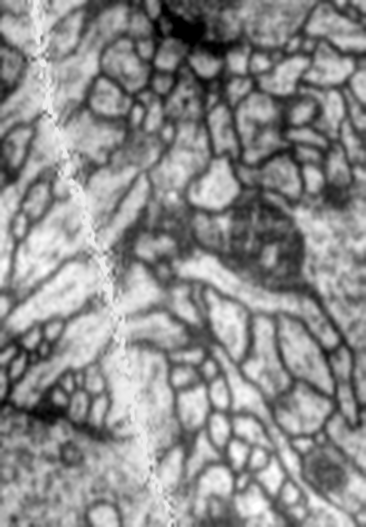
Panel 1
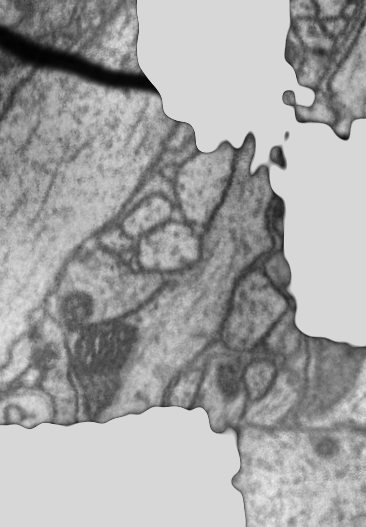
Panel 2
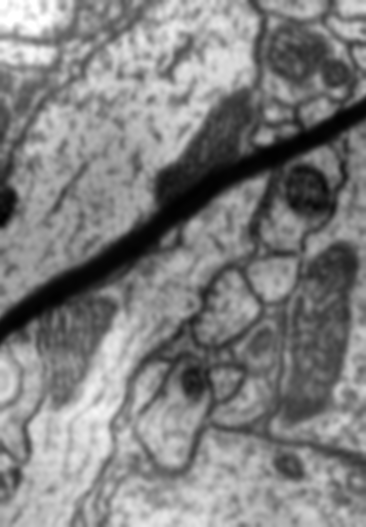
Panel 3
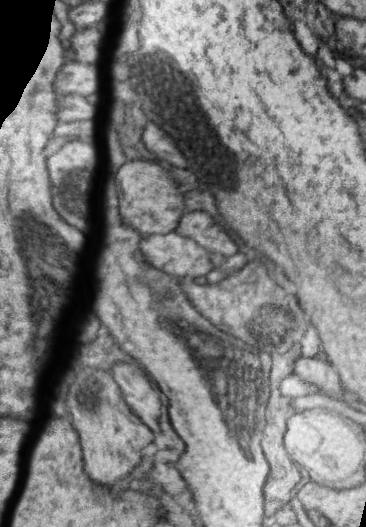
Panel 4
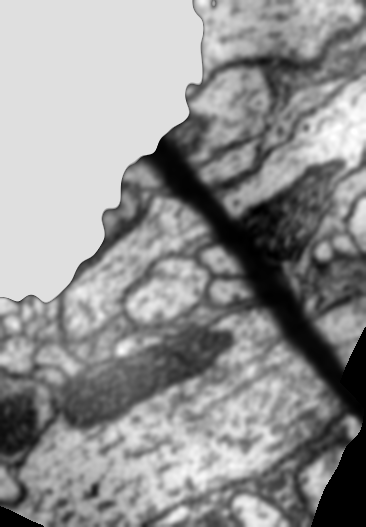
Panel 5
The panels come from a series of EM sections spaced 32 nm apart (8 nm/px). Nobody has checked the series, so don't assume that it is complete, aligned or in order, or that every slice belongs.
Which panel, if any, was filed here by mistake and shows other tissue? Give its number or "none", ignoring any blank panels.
1

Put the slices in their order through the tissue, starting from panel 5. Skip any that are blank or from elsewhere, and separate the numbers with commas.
5, 4, 3, 2

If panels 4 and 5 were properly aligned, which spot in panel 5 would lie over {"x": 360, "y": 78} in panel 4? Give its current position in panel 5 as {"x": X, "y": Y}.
{"x": 243, "y": 514}

